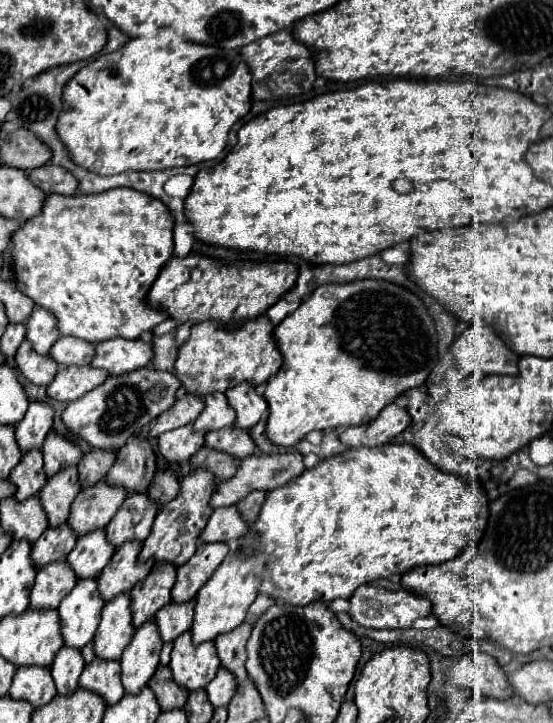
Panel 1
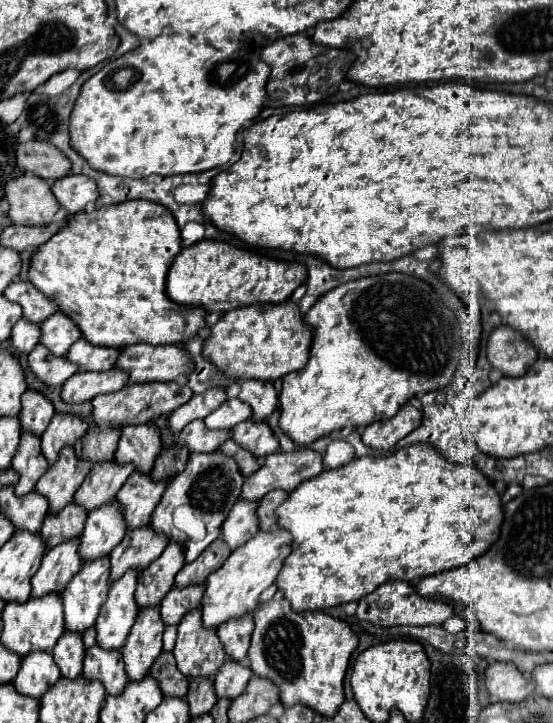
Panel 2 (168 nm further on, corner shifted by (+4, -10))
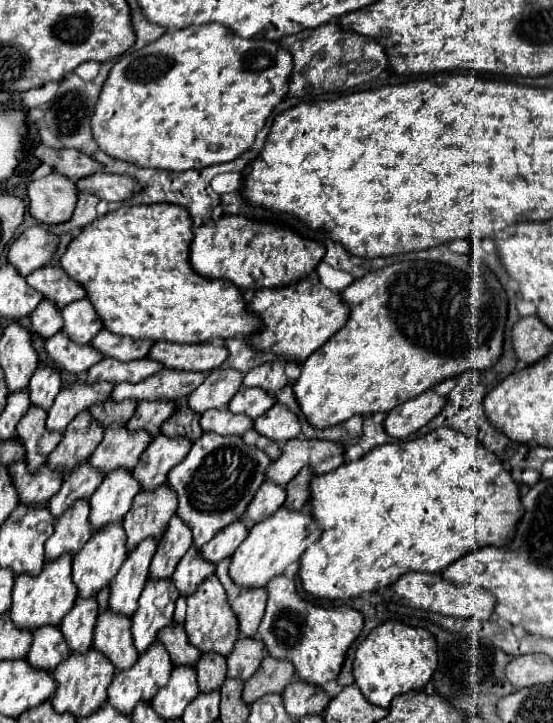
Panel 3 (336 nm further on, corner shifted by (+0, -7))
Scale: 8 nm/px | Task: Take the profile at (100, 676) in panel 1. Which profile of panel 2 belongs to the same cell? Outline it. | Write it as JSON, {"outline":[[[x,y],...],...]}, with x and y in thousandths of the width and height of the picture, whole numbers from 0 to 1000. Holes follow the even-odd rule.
{"outline":[[[177,891],[156,899],[152,910],[152,938],[181,941],[199,963],[210,963],[231,946],[231,935],[224,927],[224,913],[217,899],[192,899]]]}

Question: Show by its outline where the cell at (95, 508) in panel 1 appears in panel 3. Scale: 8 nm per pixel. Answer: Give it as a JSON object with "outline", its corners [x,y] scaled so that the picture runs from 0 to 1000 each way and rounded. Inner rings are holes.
{"outline":[[[199,588],[188,596],[184,613],[163,632],[163,643],[177,649],[184,657],[195,657],[210,649],[239,651],[253,638],[253,629],[271,613],[271,602],[264,596],[235,599],[221,588]]]}

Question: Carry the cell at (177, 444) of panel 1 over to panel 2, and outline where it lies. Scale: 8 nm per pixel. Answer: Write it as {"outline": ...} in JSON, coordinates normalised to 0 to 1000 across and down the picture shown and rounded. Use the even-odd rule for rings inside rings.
{"outline":[[[365,581],[344,584],[322,603],[325,614],[336,614],[344,625],[383,625],[420,603],[420,595],[376,595]]]}

